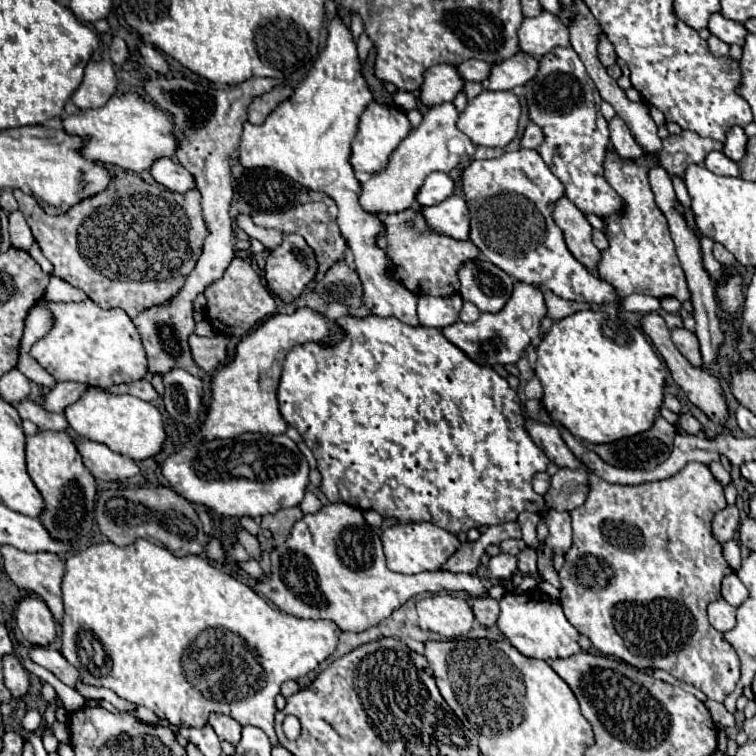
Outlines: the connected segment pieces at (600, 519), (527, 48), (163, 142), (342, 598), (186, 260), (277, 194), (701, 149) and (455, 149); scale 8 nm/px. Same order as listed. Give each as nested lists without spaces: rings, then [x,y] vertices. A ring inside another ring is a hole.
[[[690,463],[686,465],[680,473],[676,473],[670,479],[662,479],[662,481],[652,481],[652,483],[642,483],[642,485],[612,485],[602,481],[598,475],[590,473],[590,493],[588,499],[582,507],[570,511],[572,517],[572,529],[574,529],[574,543],[570,547],[570,551],[566,553],[566,561],[564,567],[560,569],[560,583],[562,583],[562,593],[560,593],[560,605],[564,609],[566,619],[582,633],[586,635],[592,645],[604,653],[604,655],[616,655],[622,661],[626,661],[632,667],[638,669],[664,669],[670,675],[674,675],[676,679],[690,683],[698,689],[702,689],[702,693],[708,699],[714,699],[718,703],[722,703],[726,699],[726,695],[730,695],[736,687],[736,683],[740,681],[740,659],[734,651],[734,647],[724,639],[724,635],[720,631],[716,631],[710,623],[708,623],[708,615],[706,615],[706,607],[712,601],[720,599],[720,583],[722,577],[734,573],[730,569],[730,565],[726,563],[724,555],[722,555],[722,545],[718,543],[718,539],[712,533],[712,517],[722,511],[726,507],[726,499],[724,499],[724,485],[710,473],[710,469],[702,463]]]
[[[542,11],[538,17],[528,17],[522,21],[520,31],[520,51],[530,53],[532,57],[542,57],[554,47],[568,47],[568,27],[560,17]]]
[[[124,93],[122,97],[112,95],[104,107],[78,111],[76,115],[62,119],[62,123],[68,133],[90,139],[82,149],[86,157],[100,163],[118,165],[134,173],[148,171],[160,157],[174,157],[178,149],[178,137],[172,129],[170,115],[154,103],[144,101],[138,93]]]
[[[330,503],[322,507],[316,515],[304,515],[290,531],[290,537],[272,551],[272,577],[268,583],[260,583],[258,591],[266,595],[280,611],[300,617],[300,619],[324,619],[332,621],[338,631],[362,633],[370,627],[382,623],[394,609],[404,605],[410,597],[420,593],[438,593],[438,591],[466,591],[470,597],[486,597],[486,587],[476,575],[470,573],[446,573],[446,571],[432,571],[432,573],[418,573],[418,575],[400,575],[392,573],[386,567],[380,535],[372,525],[366,523],[360,509],[350,507],[346,503]]]
[[[120,173],[120,177],[114,175],[114,181],[106,191],[80,201],[74,205],[74,209],[58,217],[46,215],[34,197],[26,197],[22,191],[14,191],[14,197],[44,257],[54,265],[54,275],[82,289],[102,309],[120,307],[132,319],[142,309],[150,305],[162,305],[174,293],[178,293],[182,281],[186,281],[190,271],[196,267],[204,239],[208,237],[208,229],[202,219],[200,193],[196,189],[188,193],[174,193],[160,185],[150,185],[138,175],[130,173]]]
[[[232,157],[232,179],[234,179],[232,181],[234,197],[230,203],[232,219],[236,219],[238,213],[254,215],[260,211],[268,211],[268,213],[288,211],[288,209],[296,207],[300,193],[304,193],[302,187],[296,185],[290,177],[286,177],[278,171],[270,171],[270,169],[244,169],[236,157]]]
[[[682,131],[680,135],[668,135],[662,139],[662,151],[658,155],[642,153],[638,159],[624,159],[620,157],[612,147],[606,151],[604,159],[604,177],[610,183],[610,187],[620,195],[622,209],[614,215],[604,217],[606,231],[610,247],[600,253],[600,261],[596,265],[596,275],[618,291],[620,297],[628,297],[632,293],[652,295],[652,297],[676,297],[678,301],[690,301],[690,289],[684,277],[684,271],[680,267],[680,261],[676,257],[674,241],[668,231],[668,219],[660,211],[660,207],[654,201],[654,193],[648,183],[648,173],[654,165],[660,165],[666,169],[670,177],[684,177],[686,165],[690,163],[704,163],[706,155],[710,151],[722,151],[722,143],[714,139],[704,139],[698,133]],[[684,153],[686,161],[676,167],[672,165],[672,155]]]
[[[440,103],[426,111],[422,123],[400,143],[400,147],[390,157],[388,167],[382,173],[372,175],[370,181],[362,185],[360,201],[362,207],[370,213],[398,213],[408,209],[416,201],[418,189],[424,185],[424,179],[434,171],[452,171],[462,159],[470,159],[474,155],[472,141],[456,127],[458,111],[454,103]]]

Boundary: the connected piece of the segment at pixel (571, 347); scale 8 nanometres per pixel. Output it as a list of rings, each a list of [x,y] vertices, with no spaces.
[[[592,309],[568,315],[554,321],[552,329],[536,347],[536,353],[538,365],[534,373],[544,387],[542,405],[552,421],[562,423],[570,433],[574,433],[574,437],[588,443],[618,441],[622,437],[632,437],[634,433],[644,433],[654,423],[662,407],[668,369],[654,353],[644,333],[626,315],[608,315]]]

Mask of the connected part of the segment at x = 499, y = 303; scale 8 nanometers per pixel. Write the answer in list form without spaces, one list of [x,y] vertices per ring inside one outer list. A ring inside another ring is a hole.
[[[488,259],[468,261],[460,273],[460,295],[484,313],[498,313],[512,295],[514,281]]]

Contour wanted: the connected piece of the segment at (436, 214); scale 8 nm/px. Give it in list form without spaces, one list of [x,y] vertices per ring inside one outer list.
[[[454,195],[432,207],[422,207],[422,215],[434,231],[454,239],[470,239],[470,211],[462,195]]]

